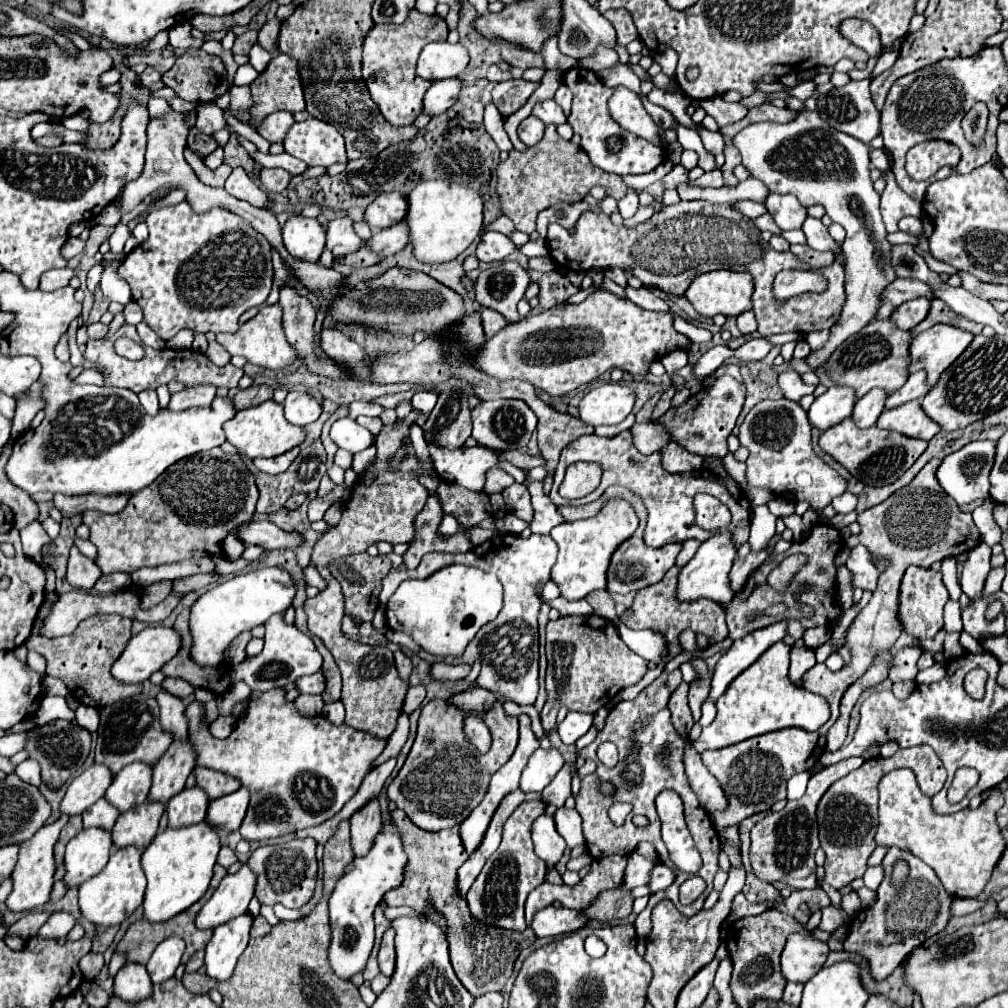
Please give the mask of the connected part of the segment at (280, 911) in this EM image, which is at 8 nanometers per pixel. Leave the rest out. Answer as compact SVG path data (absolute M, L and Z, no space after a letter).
M276 904L273 907L273 909L274 909L276 916L280 920L291 920L291 919L293 919L293 921L296 921L296 920L300 920L300 919L306 917L306 914L304 914L304 913L302 913L298 910L288 909L288 908L284 907L283 905L280 905L280 904Z

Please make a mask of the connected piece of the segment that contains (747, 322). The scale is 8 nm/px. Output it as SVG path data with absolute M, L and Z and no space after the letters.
M744 311L742 315L738 315L738 329L748 335L748 333L754 333L758 329L756 325L756 319L754 319L754 313L752 311Z

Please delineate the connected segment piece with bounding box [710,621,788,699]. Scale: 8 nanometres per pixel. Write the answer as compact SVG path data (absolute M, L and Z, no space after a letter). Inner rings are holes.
M778 621L774 625L752 631L742 639L736 639L716 665L716 671L712 675L710 697L718 699L734 677L738 677L746 667L750 667L768 647L782 641L786 637L786 633L788 633L788 623Z

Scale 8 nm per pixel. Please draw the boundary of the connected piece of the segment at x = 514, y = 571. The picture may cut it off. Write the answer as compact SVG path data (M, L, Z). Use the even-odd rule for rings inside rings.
M498 535L496 539L474 547L468 553L430 553L424 555L422 563L414 571L402 569L390 569L388 577L382 579L382 593L379 602L386 604L390 595L396 591L396 587L404 579L424 579L430 577L434 571L452 565L452 563L464 563L474 565L480 561L484 567L492 567L492 571L498 575L498 579L504 585L504 607L500 615L484 625L476 637L470 641L462 657L456 661L474 663L476 659L482 661L482 673L478 675L478 685L496 693L502 699L510 699L518 705L528 705L536 701L538 695L538 611L540 611L540 599L536 597L534 589L538 583L546 583L550 579L550 569L554 565L554 559L558 555L556 543L548 535L532 535L528 539L520 535Z

